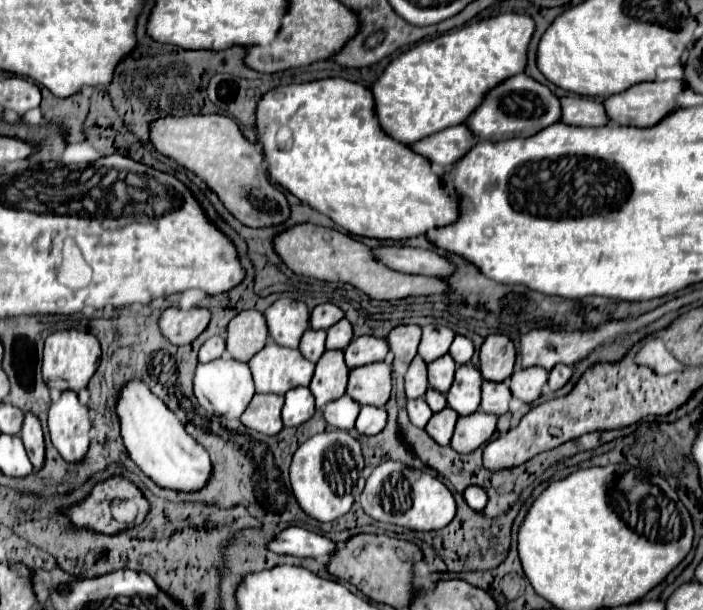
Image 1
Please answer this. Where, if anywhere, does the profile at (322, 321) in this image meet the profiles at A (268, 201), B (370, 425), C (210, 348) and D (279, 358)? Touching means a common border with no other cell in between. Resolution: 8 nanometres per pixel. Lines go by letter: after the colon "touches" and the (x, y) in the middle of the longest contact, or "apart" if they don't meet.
A: apart
B: apart
C: apart
D: apart

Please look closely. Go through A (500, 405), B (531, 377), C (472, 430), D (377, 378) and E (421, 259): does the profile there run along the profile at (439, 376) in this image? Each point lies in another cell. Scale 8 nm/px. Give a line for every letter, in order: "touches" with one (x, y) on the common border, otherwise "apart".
A: apart
B: apart
C: apart
D: apart
E: apart

